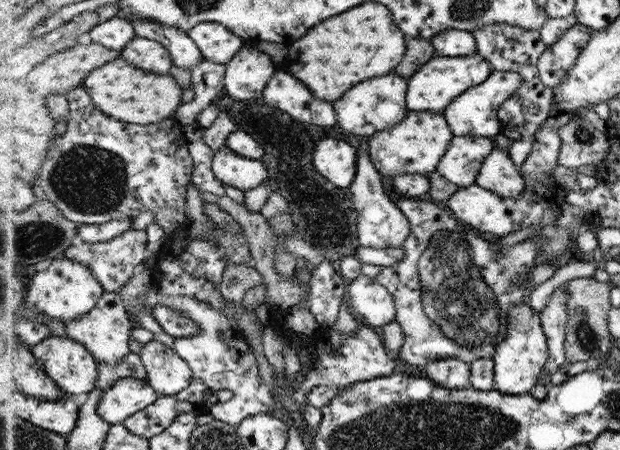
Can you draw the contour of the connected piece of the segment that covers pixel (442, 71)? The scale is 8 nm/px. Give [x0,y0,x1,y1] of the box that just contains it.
[409,52,494,112]

